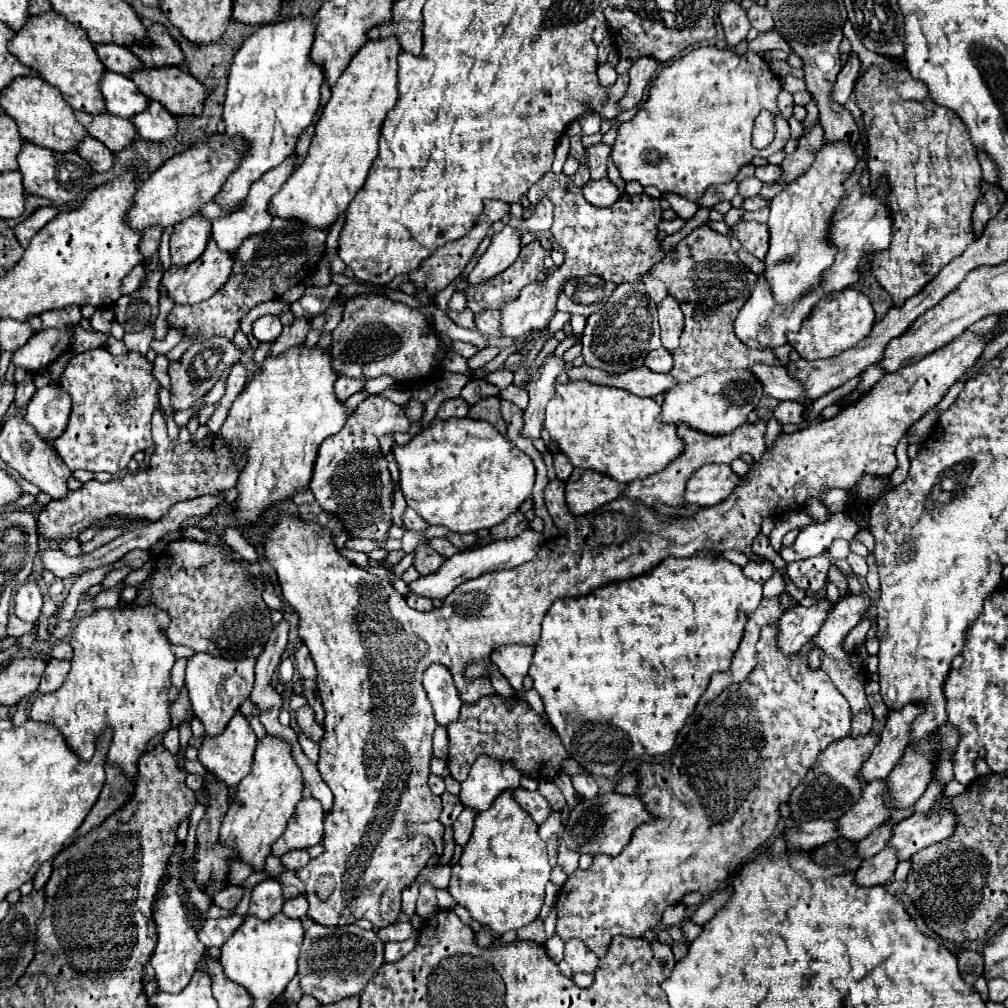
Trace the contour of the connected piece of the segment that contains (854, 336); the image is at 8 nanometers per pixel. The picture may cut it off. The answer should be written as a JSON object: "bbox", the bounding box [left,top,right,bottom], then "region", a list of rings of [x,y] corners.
{"bbox":[788,288,874,360],"region":[[[846,288],[838,294],[824,298],[802,322],[802,328],[798,332],[788,332],[788,342],[804,360],[832,358],[864,340],[870,334],[872,324],[874,324],[874,310],[868,296],[864,296],[854,288]]]}

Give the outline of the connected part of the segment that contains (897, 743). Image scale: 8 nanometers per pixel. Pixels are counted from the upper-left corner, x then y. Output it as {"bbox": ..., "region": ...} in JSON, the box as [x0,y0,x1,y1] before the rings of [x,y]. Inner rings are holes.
{"bbox":[860,704,920,780],"region":[[[906,704],[900,710],[890,710],[886,718],[886,726],[880,734],[880,744],[872,750],[870,758],[864,762],[860,776],[870,780],[882,780],[886,778],[892,768],[900,762],[904,748],[910,742],[910,726],[912,720],[920,714],[920,704]]]}

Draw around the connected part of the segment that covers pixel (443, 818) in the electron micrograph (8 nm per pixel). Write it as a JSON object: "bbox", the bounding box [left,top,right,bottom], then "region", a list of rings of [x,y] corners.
{"bbox":[440,792,462,828],"region":[[[444,792],[442,794],[442,814],[440,814],[440,822],[448,828],[448,826],[452,826],[454,824],[454,820],[460,816],[460,812],[462,812],[462,804],[460,804],[460,800],[458,800],[458,796],[454,796],[454,794],[450,794],[450,792]]]}

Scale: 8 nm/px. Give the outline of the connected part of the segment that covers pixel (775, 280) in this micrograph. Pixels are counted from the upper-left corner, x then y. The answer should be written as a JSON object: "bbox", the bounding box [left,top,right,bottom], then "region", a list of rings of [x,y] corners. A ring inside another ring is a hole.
{"bbox":[764,140,858,304],"region":[[[842,140],[832,142],[832,144],[824,142],[824,146],[814,152],[812,166],[802,176],[798,176],[792,184],[788,184],[778,196],[774,196],[770,200],[770,220],[768,220],[770,250],[768,250],[764,262],[766,262],[766,278],[772,286],[772,294],[778,304],[792,304],[800,296],[808,294],[812,288],[816,288],[820,284],[822,272],[834,262],[836,248],[828,242],[830,216],[834,214],[836,206],[842,200],[844,180],[854,172],[856,164],[858,164],[858,156],[848,142],[842,142]]]}

